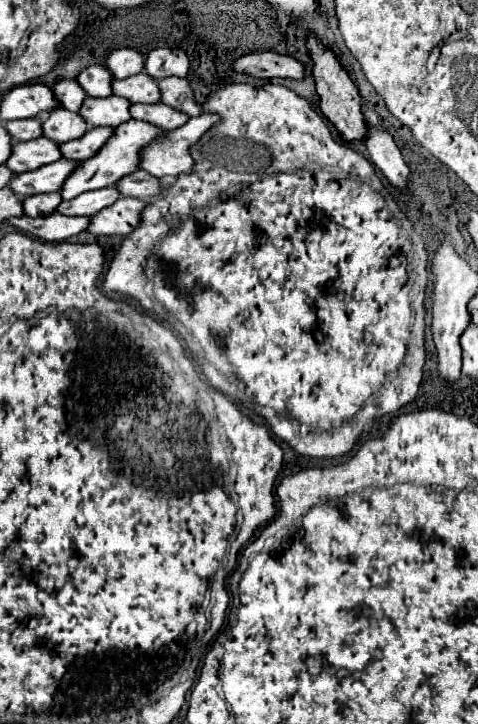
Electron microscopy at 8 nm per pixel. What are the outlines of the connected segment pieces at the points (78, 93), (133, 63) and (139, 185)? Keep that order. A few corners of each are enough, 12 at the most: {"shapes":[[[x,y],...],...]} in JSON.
{"shapes":[[[59,81],[53,87],[61,107],[79,111],[85,101],[77,81]],[[117,49],[105,65],[115,79],[141,73],[145,57],[135,49]],[[141,169],[115,185],[123,197],[153,199],[161,193],[161,179]]]}

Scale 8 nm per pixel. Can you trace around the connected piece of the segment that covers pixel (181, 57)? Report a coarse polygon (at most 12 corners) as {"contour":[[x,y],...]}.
{"contour":[[153,49],[145,71],[155,79],[185,77],[189,57],[183,49]]}

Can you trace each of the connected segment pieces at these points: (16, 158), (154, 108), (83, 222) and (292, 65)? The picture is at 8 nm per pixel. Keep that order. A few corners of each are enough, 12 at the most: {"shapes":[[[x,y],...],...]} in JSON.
{"shapes":[[[57,141],[15,143],[7,167],[27,173],[59,161]],[[131,105],[131,117],[163,131],[177,129],[189,119],[163,105]],[[61,213],[9,219],[25,235],[65,241],[87,229],[91,217]],[[273,51],[243,55],[237,73],[303,79],[305,65]]]}

